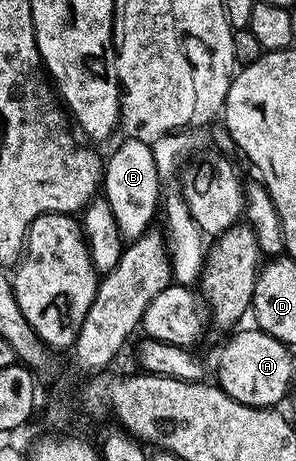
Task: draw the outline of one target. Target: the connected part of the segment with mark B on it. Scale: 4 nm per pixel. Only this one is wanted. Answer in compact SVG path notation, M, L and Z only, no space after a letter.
M127 137L105 161L102 170L102 194L110 204L119 232L126 240L133 240L149 231L150 222L157 217L162 198L162 181L157 174L151 145L140 139Z

